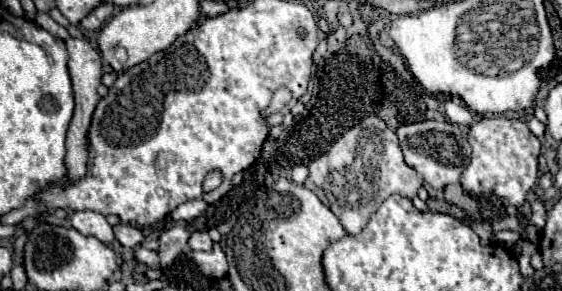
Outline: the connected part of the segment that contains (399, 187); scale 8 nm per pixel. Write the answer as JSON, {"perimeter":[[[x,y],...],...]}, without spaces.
{"perimeter":[[[367,115],[359,125],[349,129],[333,147],[309,163],[305,187],[311,189],[341,221],[347,233],[359,233],[373,211],[393,193],[415,197],[423,185],[423,177],[411,169],[401,155],[397,137],[377,115]]]}

